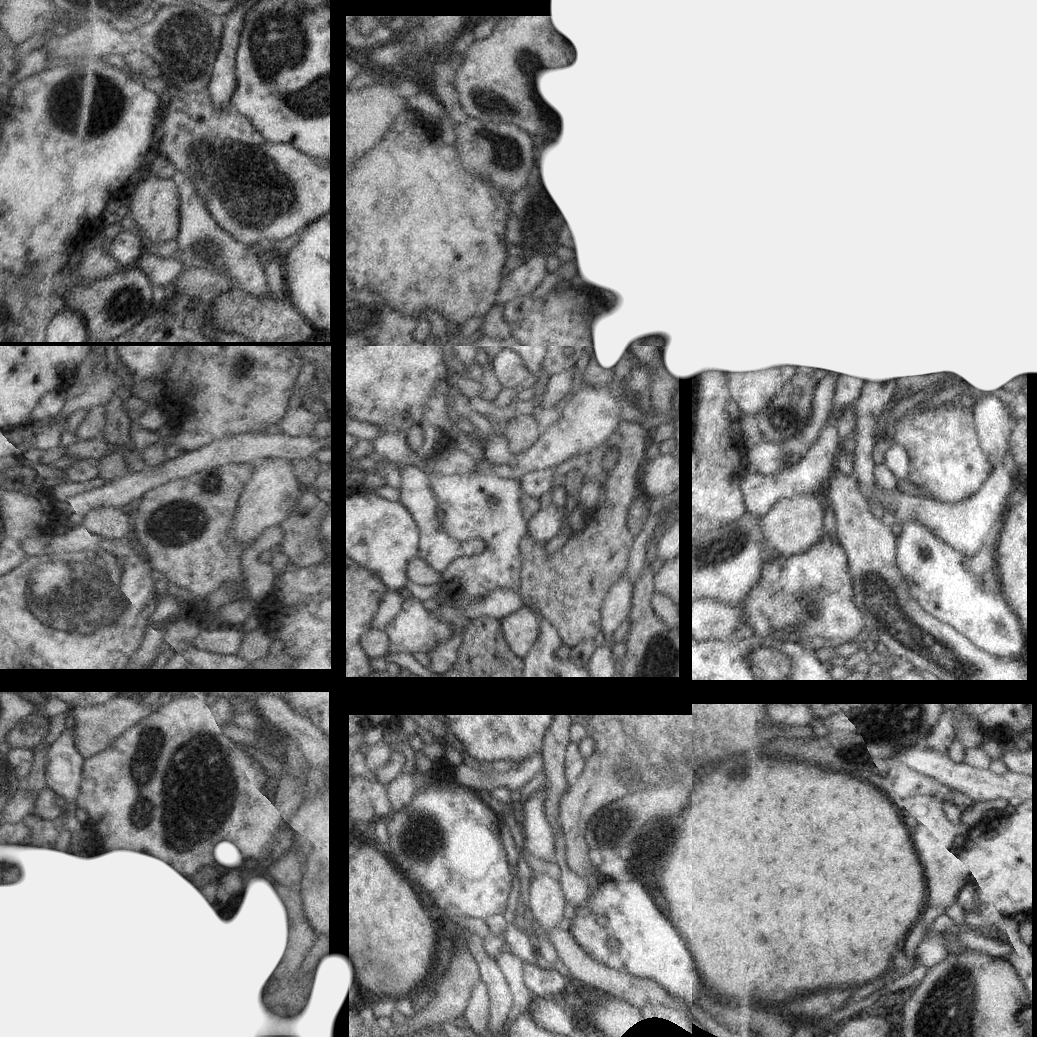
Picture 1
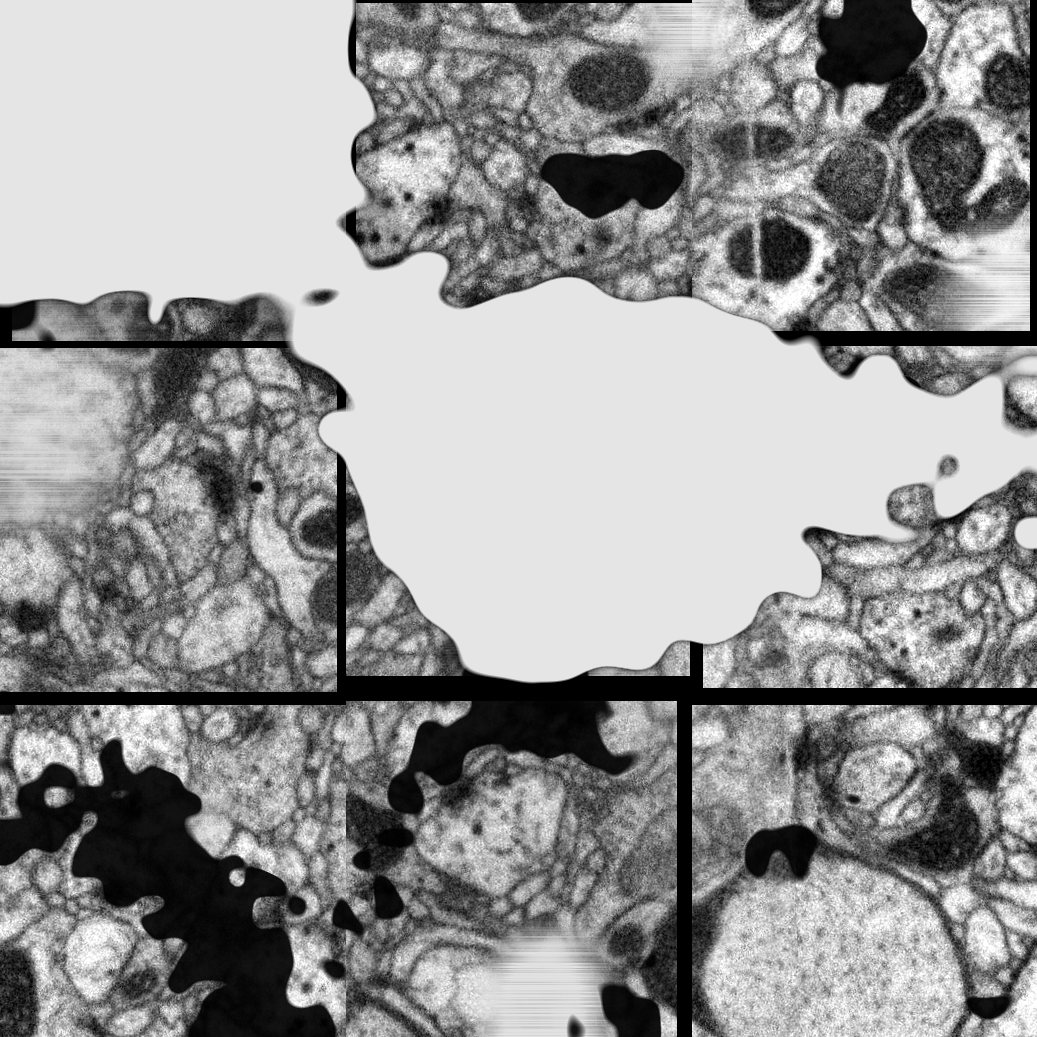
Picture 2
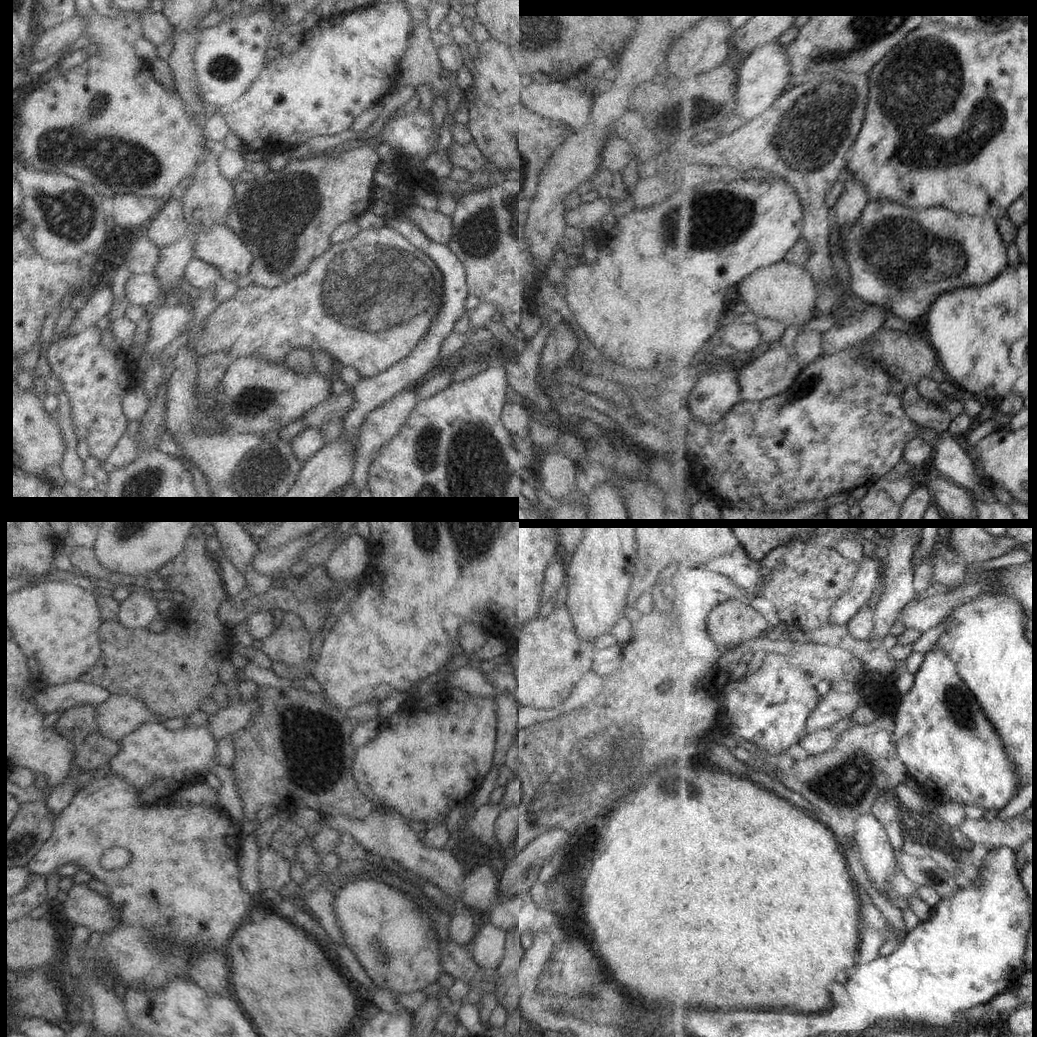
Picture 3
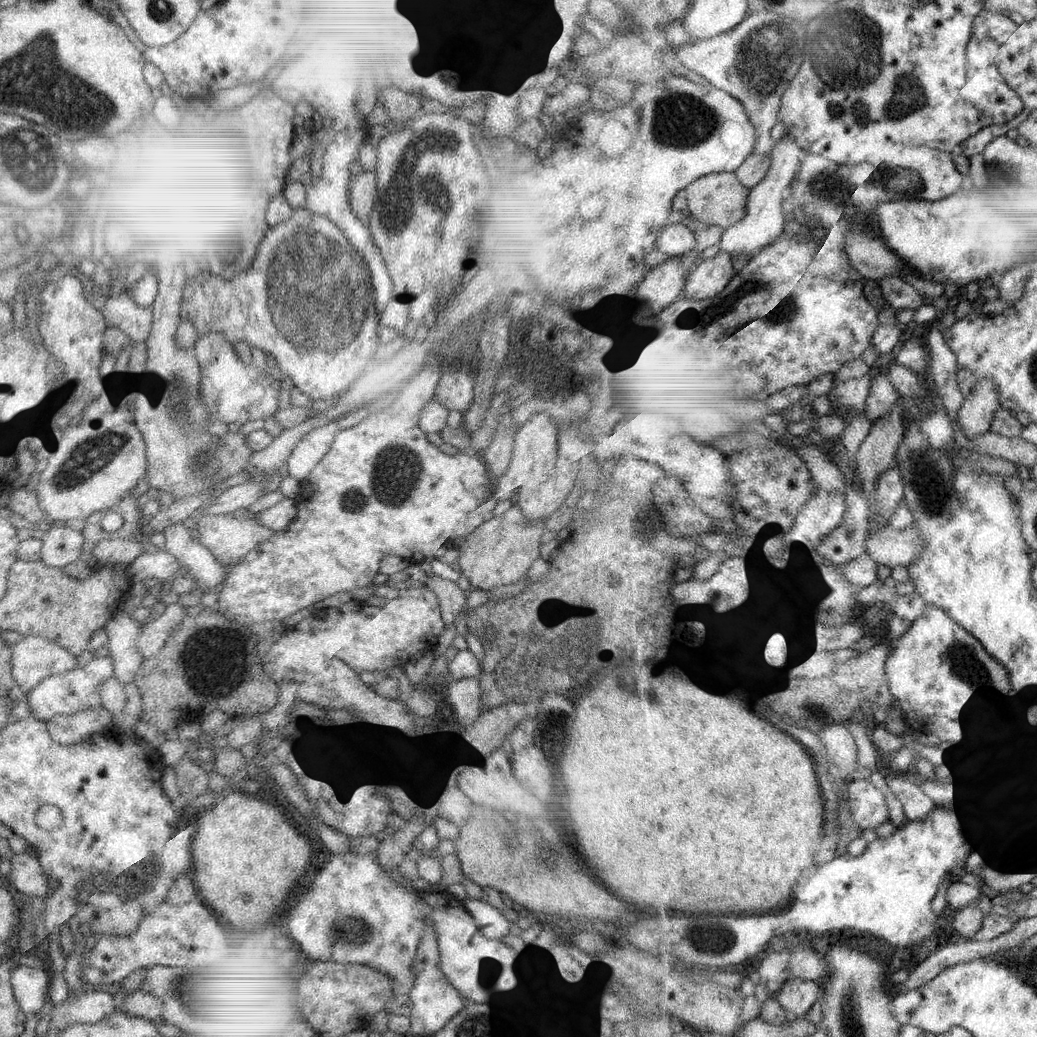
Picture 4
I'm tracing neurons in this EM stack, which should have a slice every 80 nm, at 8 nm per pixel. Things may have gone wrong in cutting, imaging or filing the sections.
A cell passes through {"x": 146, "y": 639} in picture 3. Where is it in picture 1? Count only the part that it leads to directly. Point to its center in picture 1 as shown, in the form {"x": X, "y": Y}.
{"x": 570, "y": 591}

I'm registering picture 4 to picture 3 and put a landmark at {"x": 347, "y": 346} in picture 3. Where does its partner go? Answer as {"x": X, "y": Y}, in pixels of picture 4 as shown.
{"x": 285, "y": 364}

